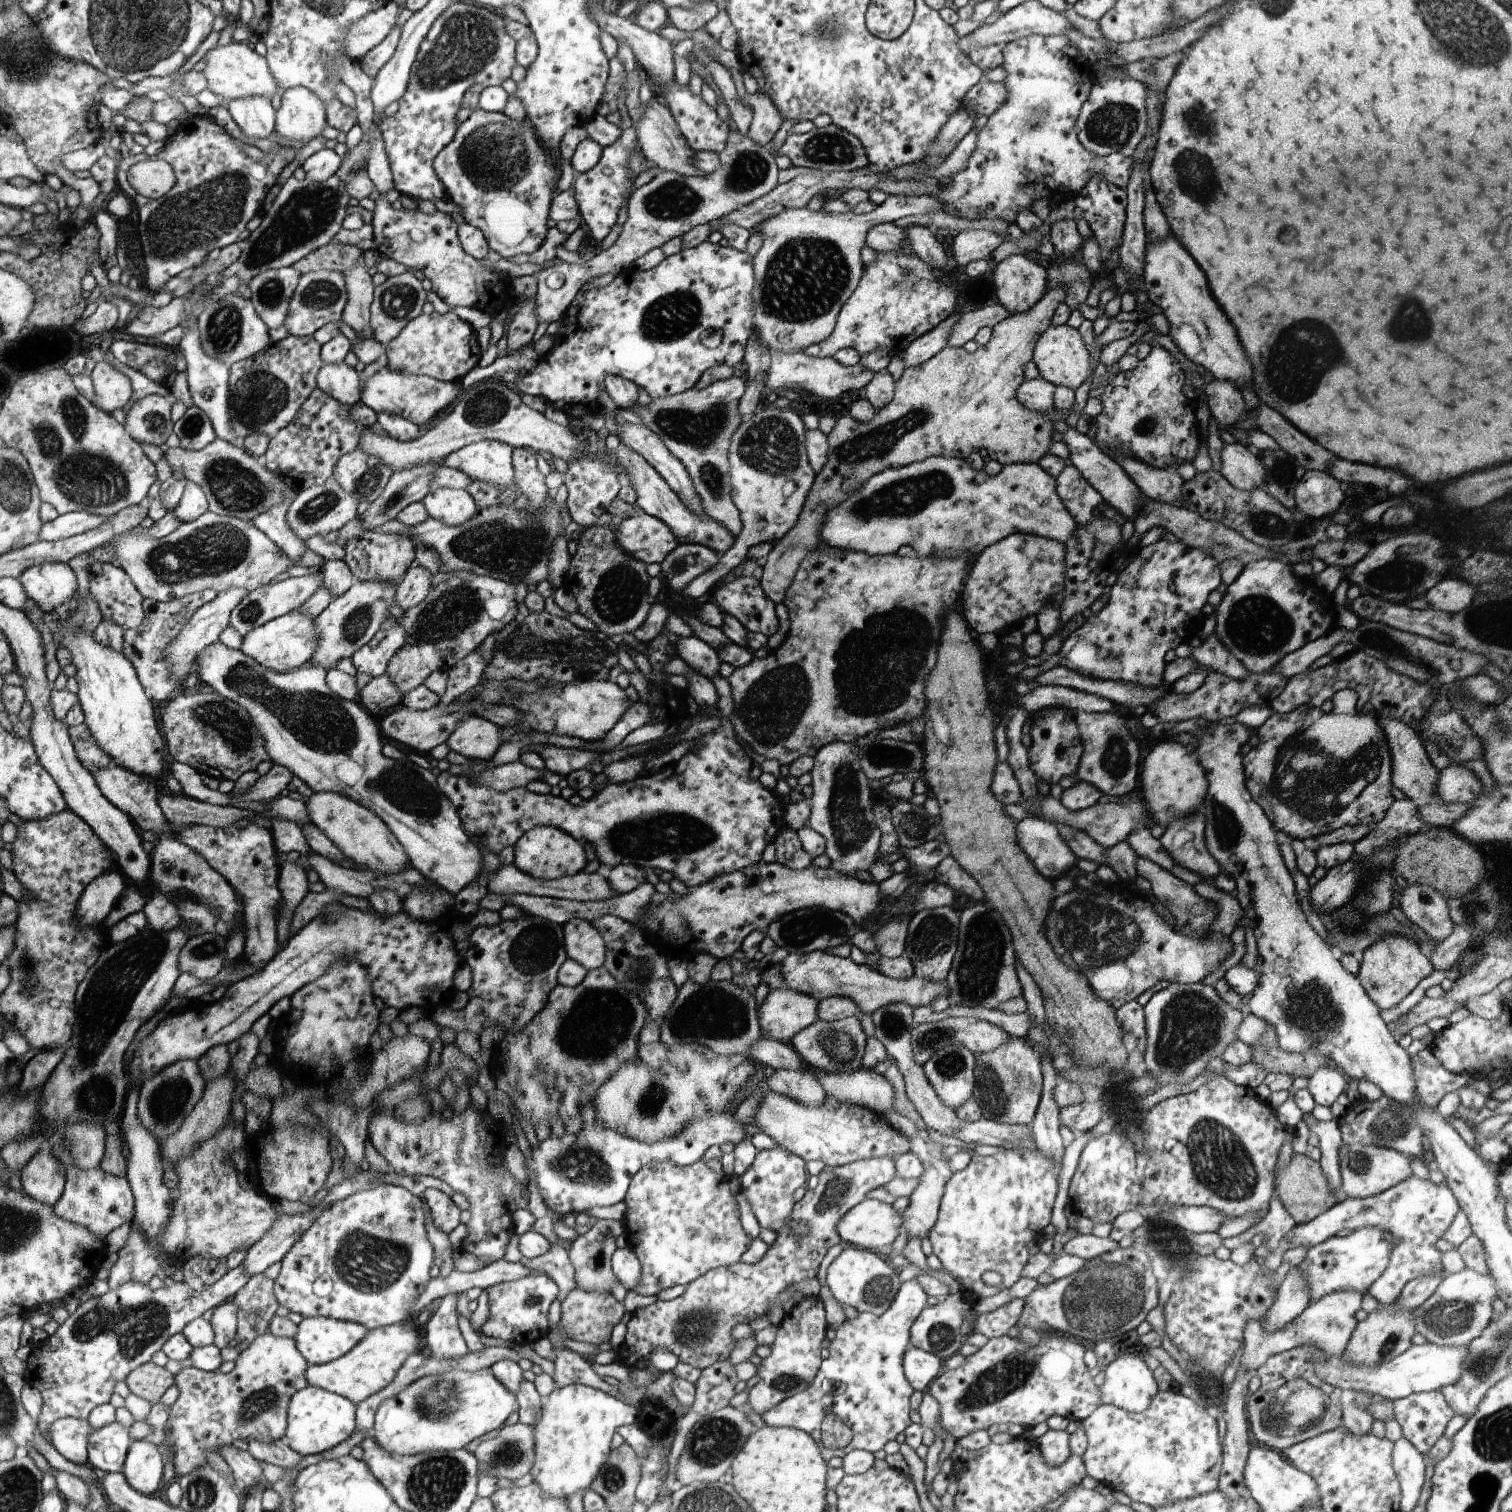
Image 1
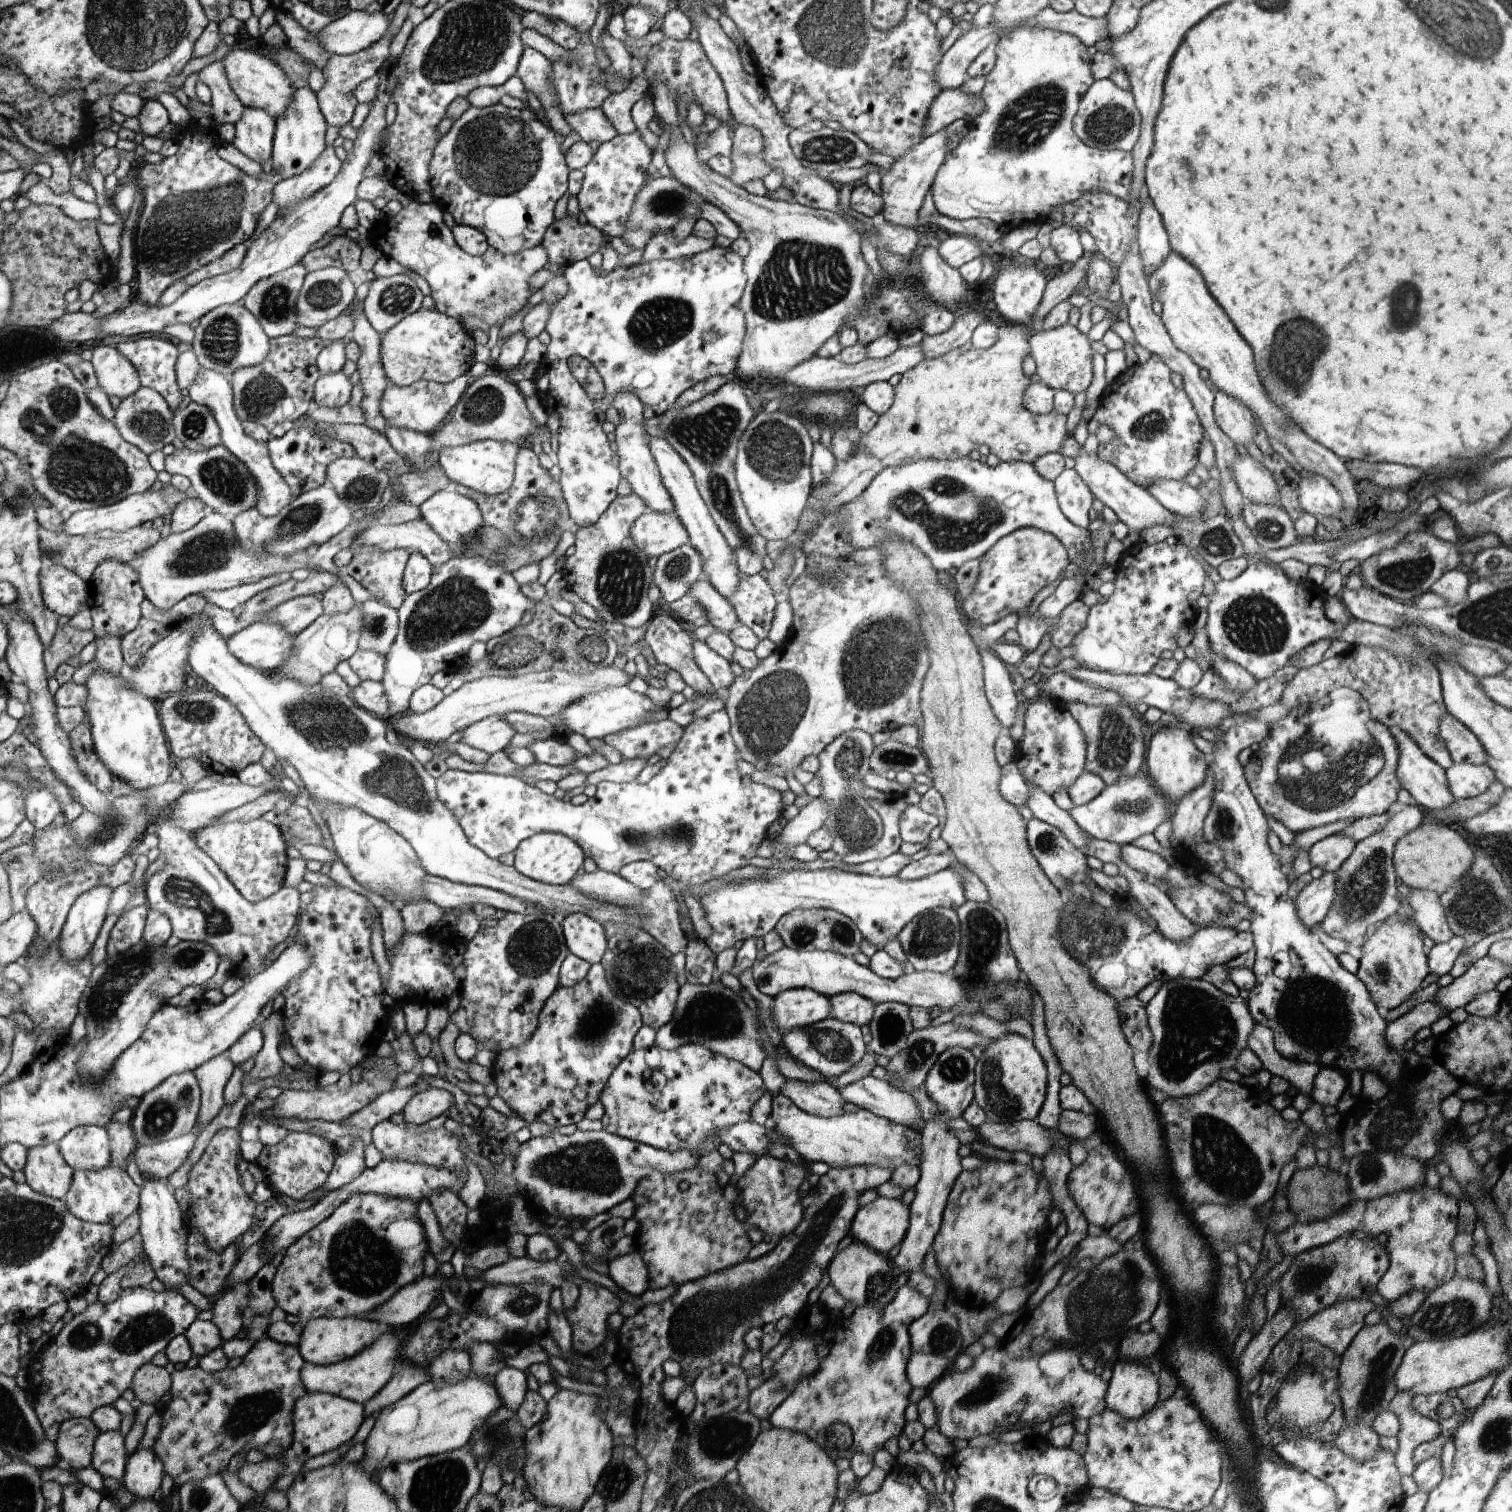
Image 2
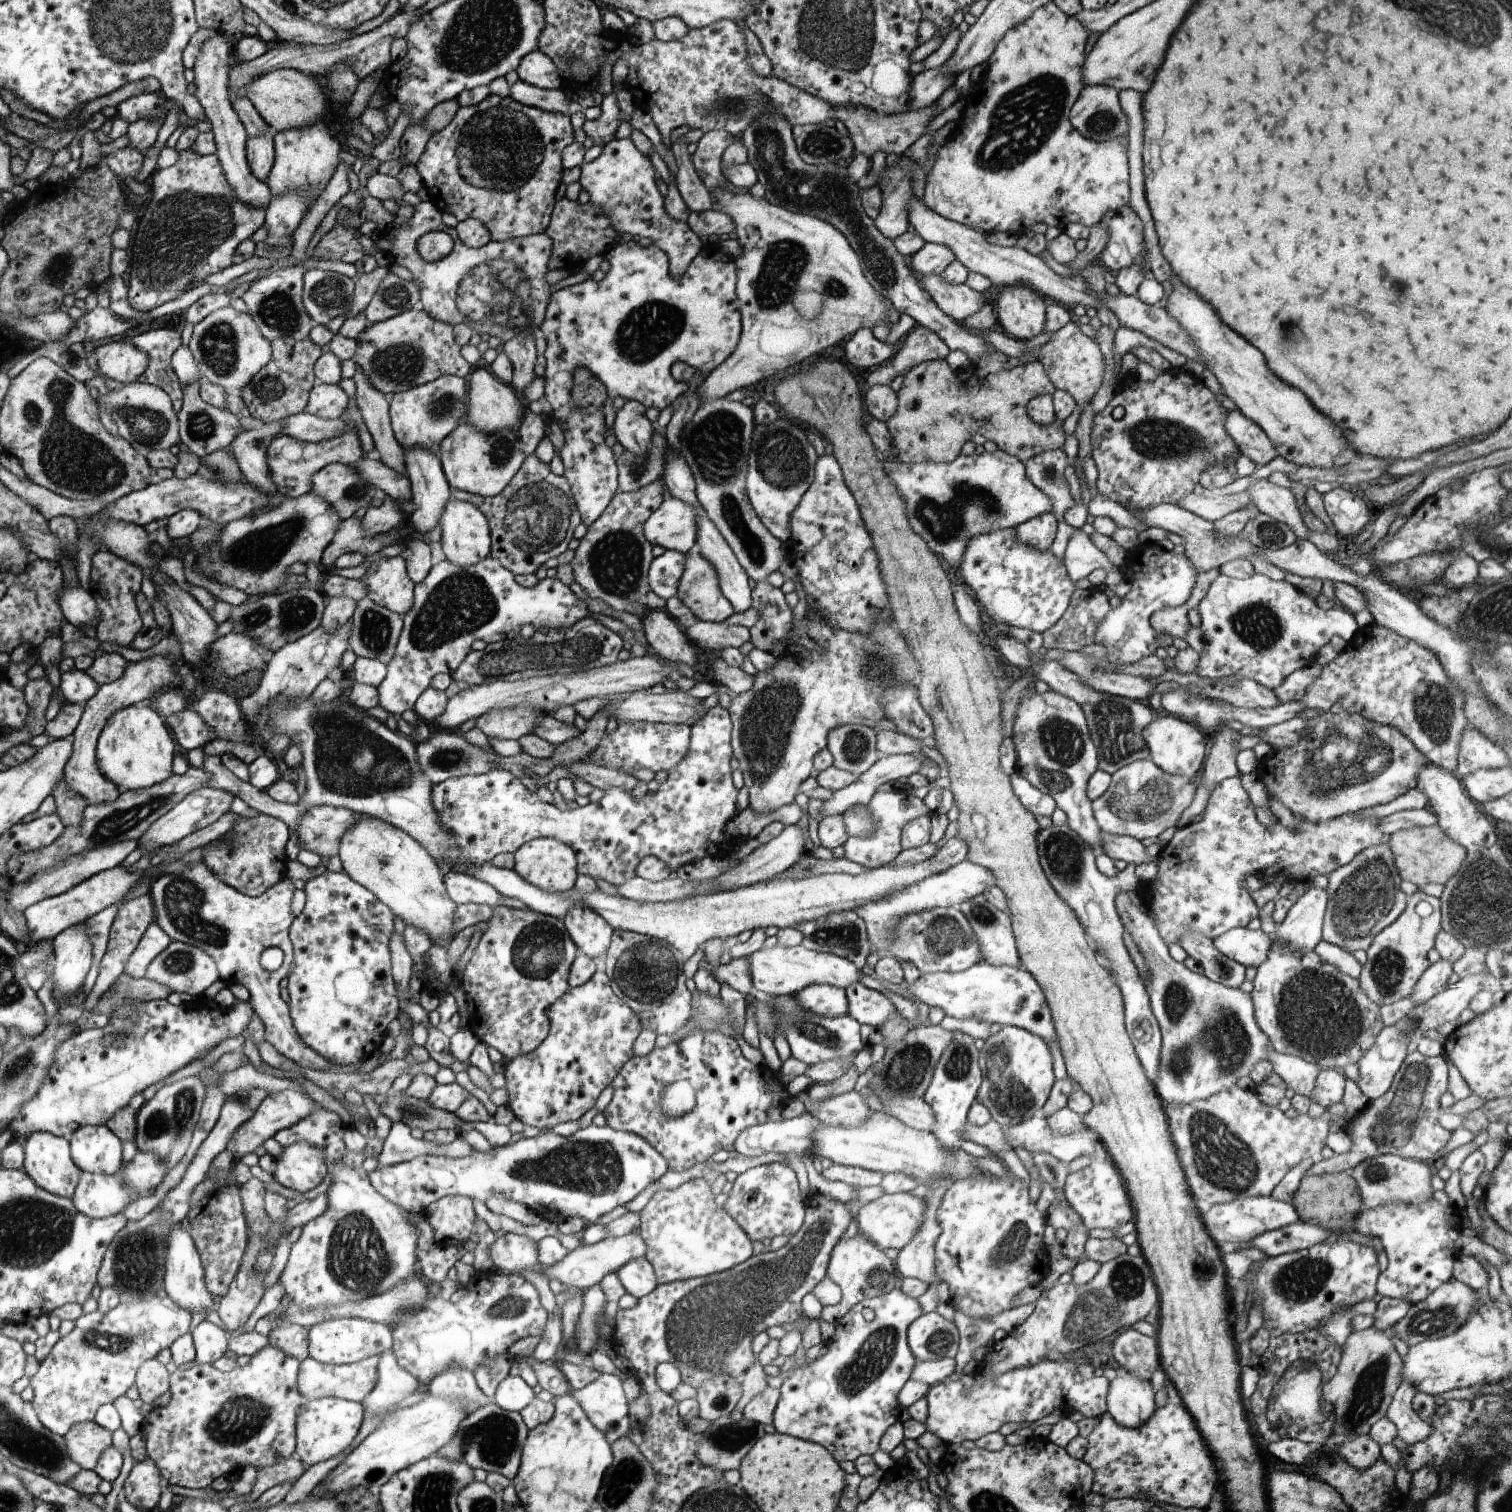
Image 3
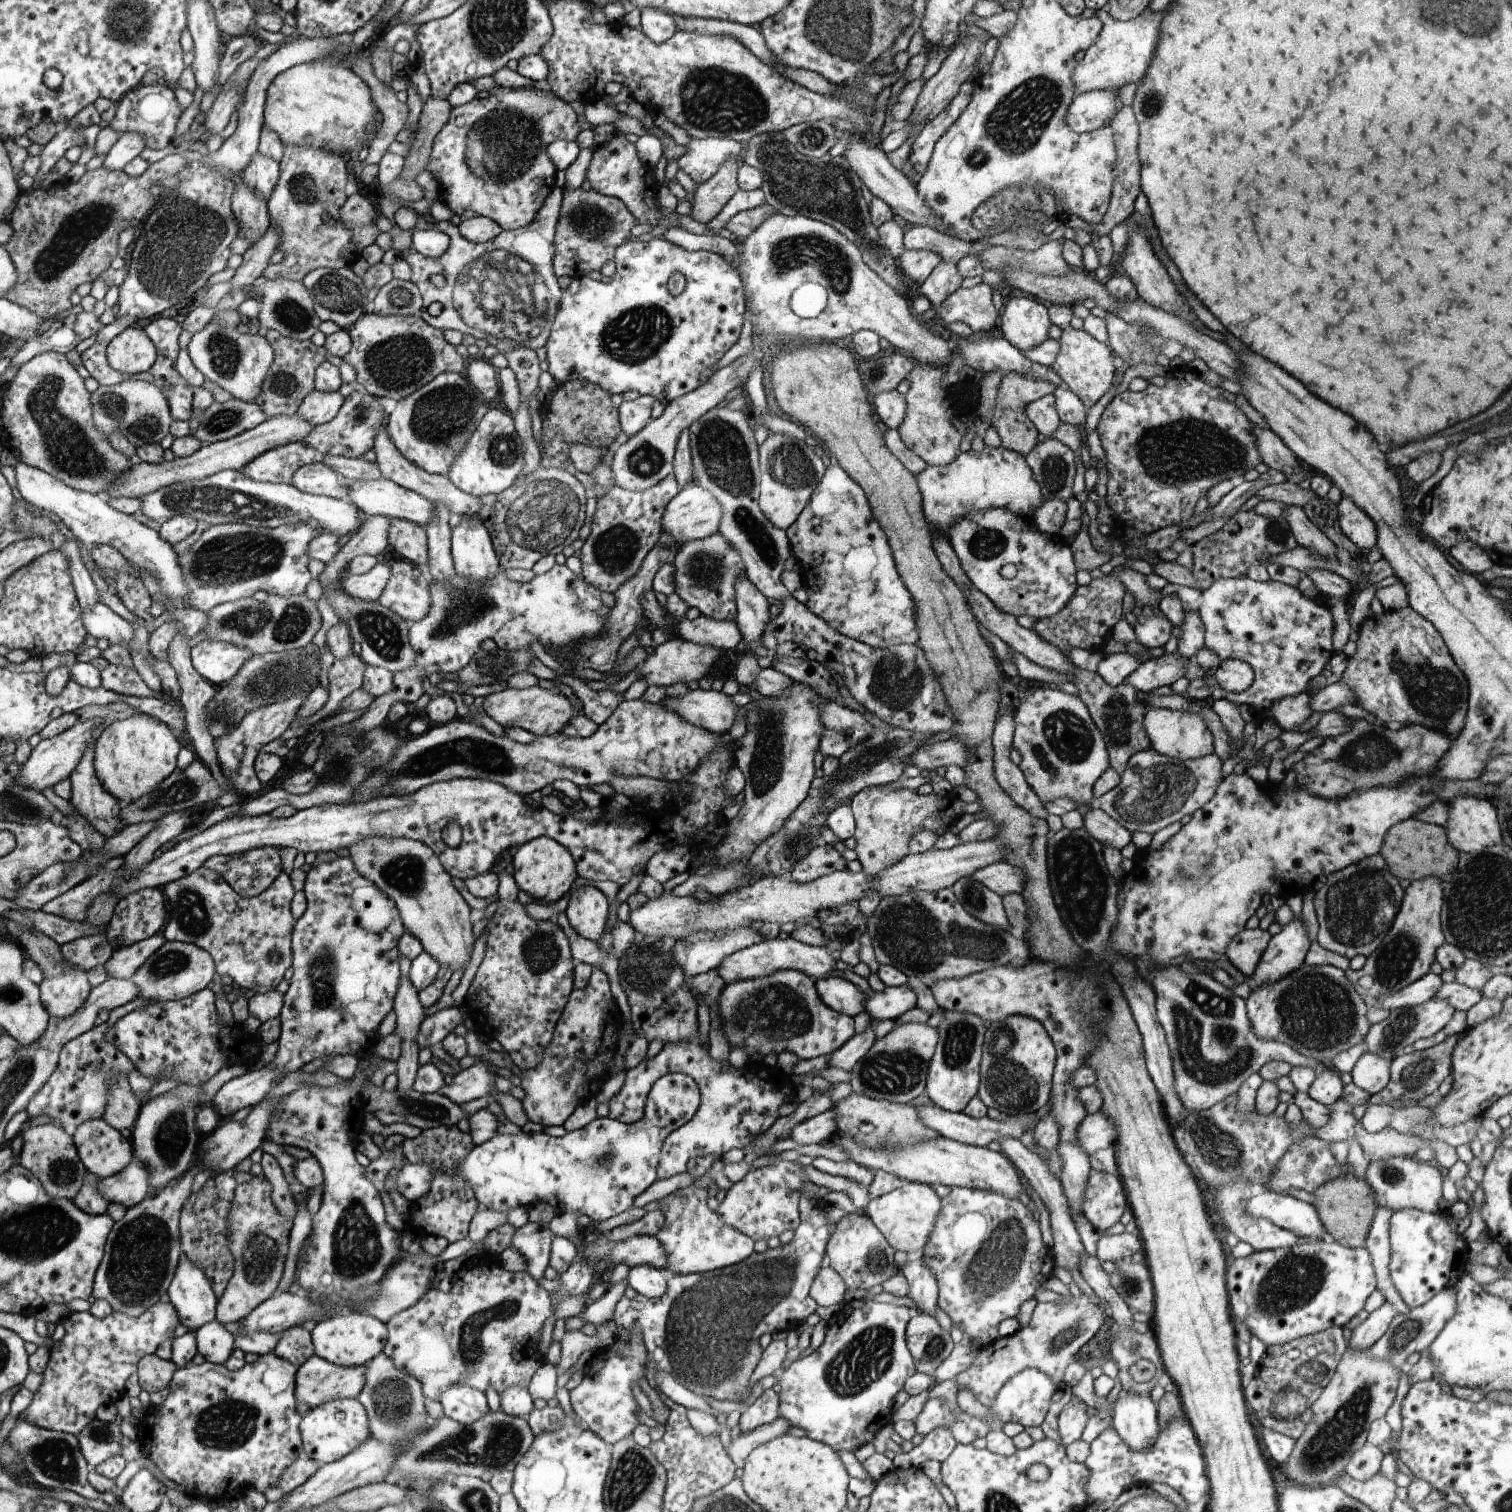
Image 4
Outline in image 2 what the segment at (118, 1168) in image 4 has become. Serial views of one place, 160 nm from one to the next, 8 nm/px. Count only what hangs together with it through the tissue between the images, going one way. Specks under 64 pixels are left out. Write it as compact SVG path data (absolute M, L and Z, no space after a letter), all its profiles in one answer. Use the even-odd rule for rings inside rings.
M98 1125L77 1126L59 1140L58 1146L74 1171L99 1171L110 1167L113 1160L110 1134Z

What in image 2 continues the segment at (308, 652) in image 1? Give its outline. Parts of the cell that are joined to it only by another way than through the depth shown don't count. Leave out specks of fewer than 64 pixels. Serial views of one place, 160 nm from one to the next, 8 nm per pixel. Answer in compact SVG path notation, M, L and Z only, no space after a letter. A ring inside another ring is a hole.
M262 621L240 627L226 640L228 650L245 665L258 670L275 671L291 657L295 636L289 635L282 625Z

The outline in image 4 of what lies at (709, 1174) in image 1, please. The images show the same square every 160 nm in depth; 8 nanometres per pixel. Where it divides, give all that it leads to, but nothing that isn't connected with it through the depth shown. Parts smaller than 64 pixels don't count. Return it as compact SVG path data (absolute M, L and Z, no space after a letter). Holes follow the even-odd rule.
M693 1185L678 1189L660 1201L664 1220L656 1238L667 1252L667 1275L702 1274L746 1261L754 1252L754 1239L728 1226L723 1217L706 1206L708 1192Z

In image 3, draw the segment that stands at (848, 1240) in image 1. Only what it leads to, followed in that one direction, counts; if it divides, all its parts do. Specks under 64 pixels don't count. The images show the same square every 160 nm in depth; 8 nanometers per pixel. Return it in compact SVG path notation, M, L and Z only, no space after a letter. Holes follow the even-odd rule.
M912 1191L883 1194L859 1210L858 1232L865 1234L885 1250L888 1248L901 1250L919 1233L926 1212L927 1202L923 1197L914 1195Z

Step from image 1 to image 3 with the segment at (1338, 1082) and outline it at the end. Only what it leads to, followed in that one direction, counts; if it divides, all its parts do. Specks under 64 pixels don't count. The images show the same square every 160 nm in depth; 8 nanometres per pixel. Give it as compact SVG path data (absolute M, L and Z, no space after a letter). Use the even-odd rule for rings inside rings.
M1338 1069L1321 1070L1312 1089L1310 1099L1325 1109L1338 1104L1344 1096L1346 1076Z

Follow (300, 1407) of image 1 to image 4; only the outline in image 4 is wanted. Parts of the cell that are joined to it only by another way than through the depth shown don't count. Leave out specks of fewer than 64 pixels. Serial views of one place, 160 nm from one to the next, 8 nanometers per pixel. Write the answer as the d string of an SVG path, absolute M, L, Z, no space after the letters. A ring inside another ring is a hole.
M357 1398L334 1399L324 1405L317 1406L315 1409L310 1409L305 1413L300 1428L304 1452L320 1464L339 1461L370 1438L368 1415Z

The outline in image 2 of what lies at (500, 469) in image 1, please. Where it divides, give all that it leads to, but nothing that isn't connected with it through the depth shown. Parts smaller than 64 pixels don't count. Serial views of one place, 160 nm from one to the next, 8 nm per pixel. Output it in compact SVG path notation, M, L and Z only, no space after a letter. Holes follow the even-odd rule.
M482 439L458 446L442 447L438 454L438 464L449 480L457 482L458 485L464 485L488 496L496 496L500 492L506 492L514 484L516 454L524 446L510 441Z

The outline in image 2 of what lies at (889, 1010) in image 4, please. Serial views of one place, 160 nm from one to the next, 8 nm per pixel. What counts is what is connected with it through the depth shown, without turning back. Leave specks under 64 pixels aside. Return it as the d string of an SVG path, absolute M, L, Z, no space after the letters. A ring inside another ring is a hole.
M842 993L829 997L831 1017L858 1026L869 1024L873 1019L875 1006L869 998L858 993Z

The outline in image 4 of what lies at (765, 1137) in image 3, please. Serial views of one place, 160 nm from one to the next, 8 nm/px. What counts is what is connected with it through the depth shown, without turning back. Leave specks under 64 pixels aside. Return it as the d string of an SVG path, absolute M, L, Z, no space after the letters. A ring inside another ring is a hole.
M832 1106L823 1113L820 1112L802 1124L795 1126L791 1130L789 1138L803 1145L820 1142L826 1143L829 1142L837 1132L837 1112L834 1106Z

